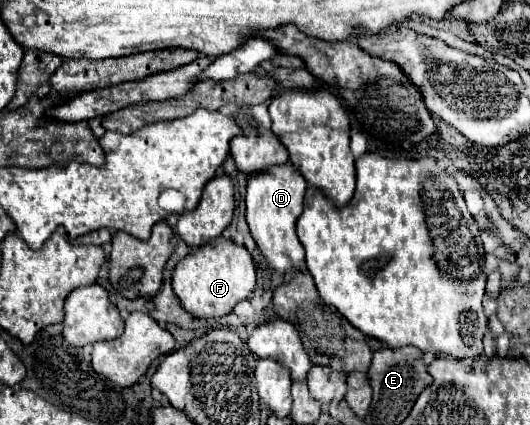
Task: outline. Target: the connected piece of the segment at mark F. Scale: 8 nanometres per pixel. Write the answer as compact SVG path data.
M217 237L217 239L209 241L209 245L203 245L199 251L189 253L187 257L183 257L177 263L177 267L173 271L173 291L181 299L181 305L189 315L193 315L197 319L221 317L221 315L231 313L231 309L239 301L247 299L255 291L255 265L253 265L251 255L247 253L245 247L239 247L239 245L235 245L233 241L229 241L225 237Z

